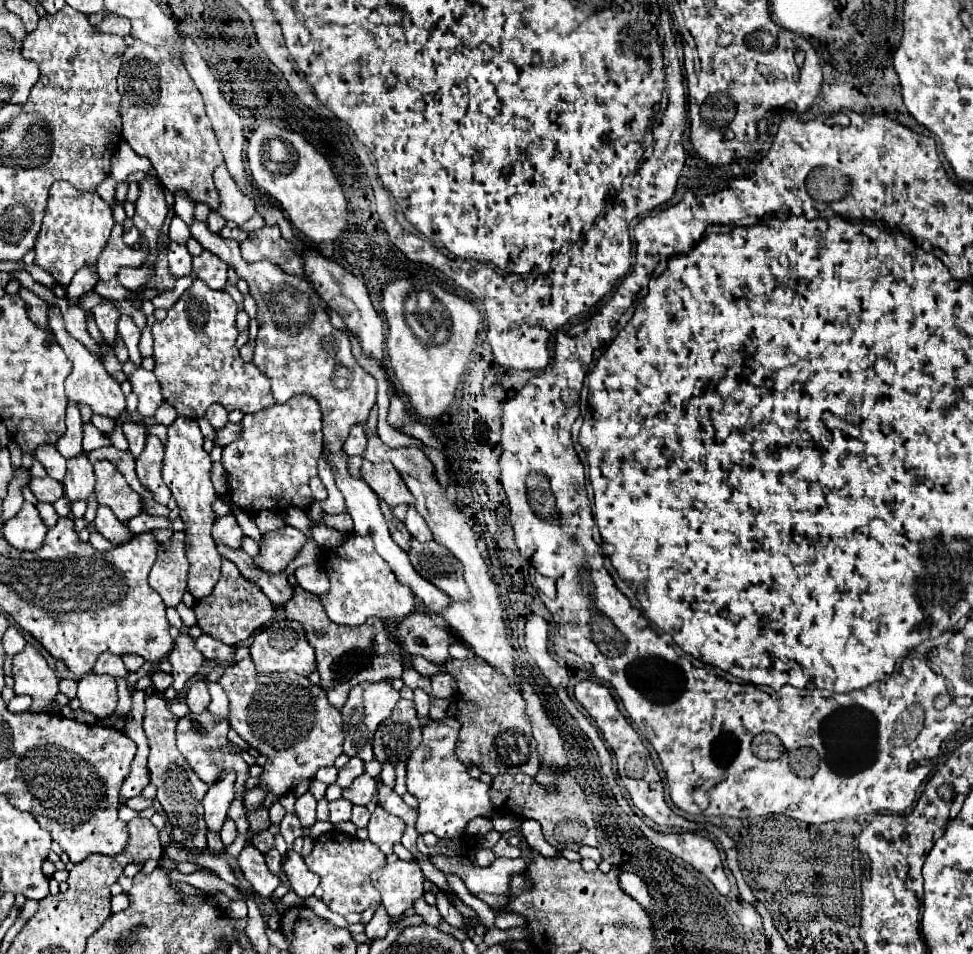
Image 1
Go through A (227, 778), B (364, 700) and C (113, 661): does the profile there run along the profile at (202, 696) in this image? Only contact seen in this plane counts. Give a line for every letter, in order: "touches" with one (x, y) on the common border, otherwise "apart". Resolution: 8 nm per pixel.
A: apart
B: apart
C: apart

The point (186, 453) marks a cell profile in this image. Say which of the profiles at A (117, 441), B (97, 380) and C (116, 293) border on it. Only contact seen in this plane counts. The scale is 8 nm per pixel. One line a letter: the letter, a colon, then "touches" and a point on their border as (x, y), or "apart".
A: apart
B: apart
C: apart

